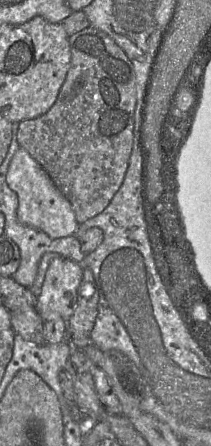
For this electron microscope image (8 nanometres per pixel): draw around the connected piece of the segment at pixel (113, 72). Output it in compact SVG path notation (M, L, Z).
M88 26L68 37L70 66L54 105L43 115L21 121L17 140L47 172L70 202L78 224L101 213L121 186L133 142L135 72L125 52L103 31Z

